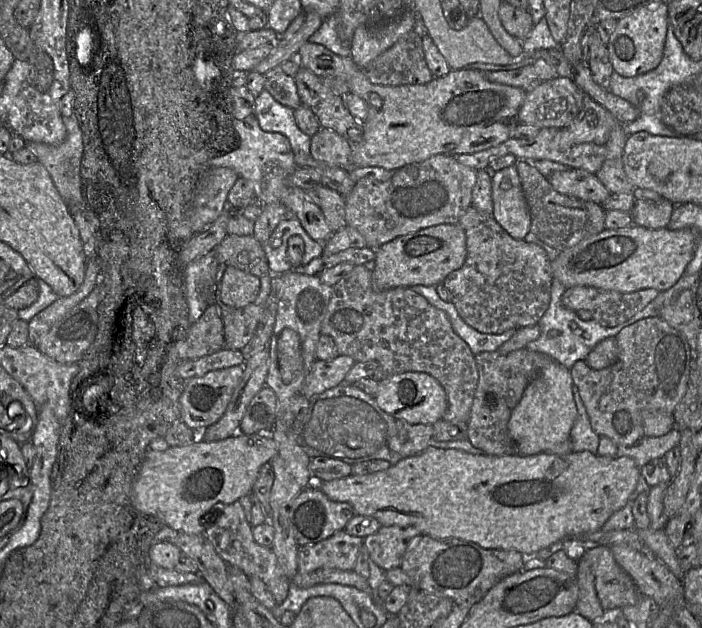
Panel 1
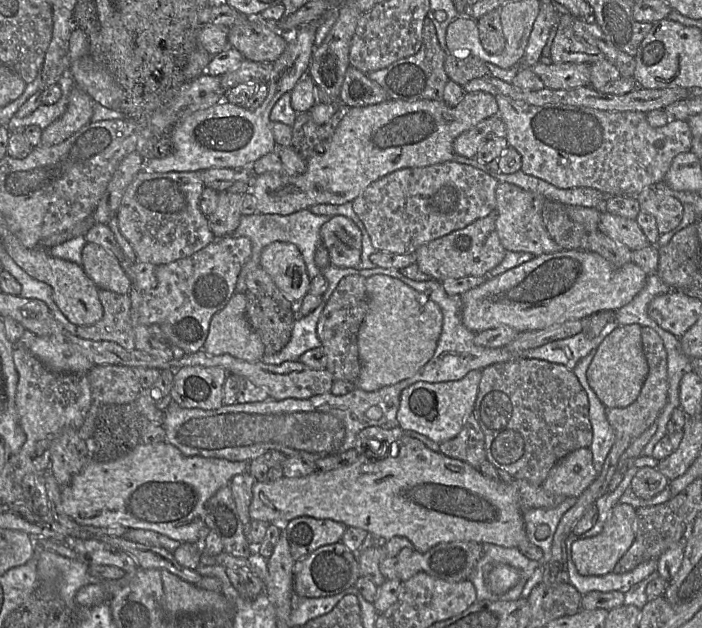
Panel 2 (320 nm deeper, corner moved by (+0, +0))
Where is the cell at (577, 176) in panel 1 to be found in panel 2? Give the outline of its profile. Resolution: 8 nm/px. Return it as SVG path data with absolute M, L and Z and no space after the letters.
M603 211L600 215L599 230L632 251L650 244L636 219L624 218L607 211Z

